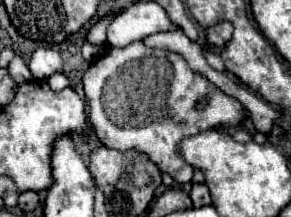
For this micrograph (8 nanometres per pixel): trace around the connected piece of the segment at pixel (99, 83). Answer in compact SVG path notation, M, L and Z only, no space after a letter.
M133 41L123 49L109 47L85 71L83 89L89 101L89 123L99 141L117 151L135 149L145 153L179 185L189 183L195 173L177 151L183 139L209 129L241 125L249 117L235 97L225 95L209 79L193 73L181 55L151 49L143 41Z

